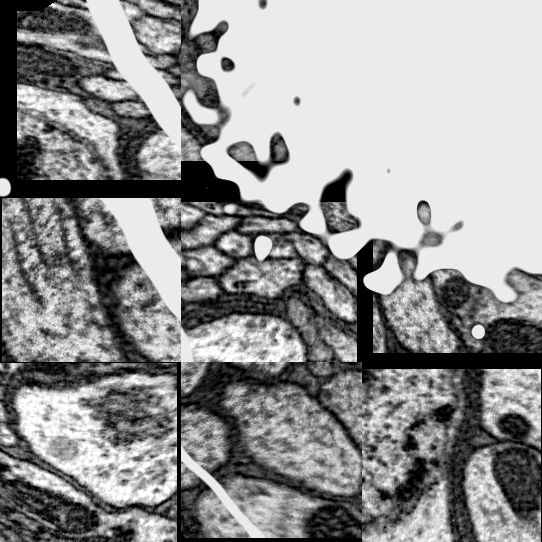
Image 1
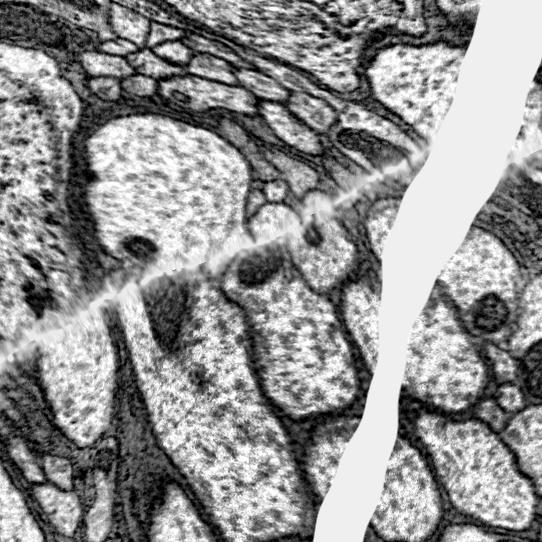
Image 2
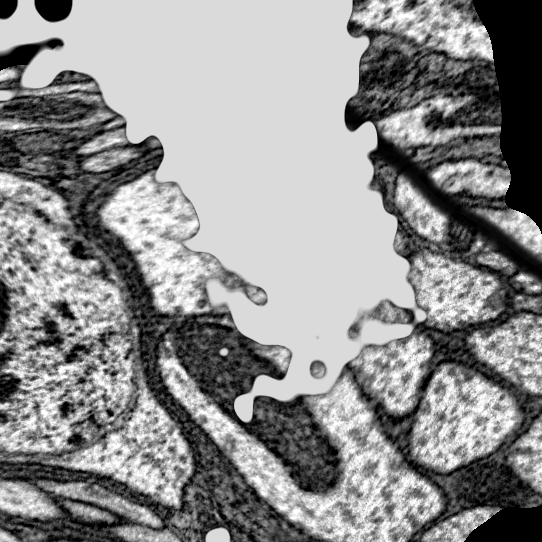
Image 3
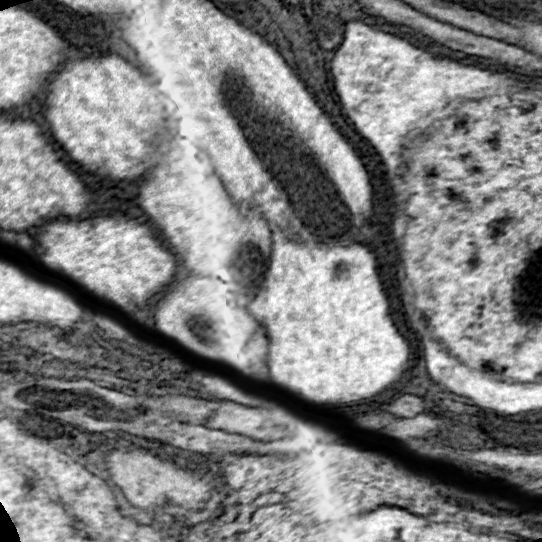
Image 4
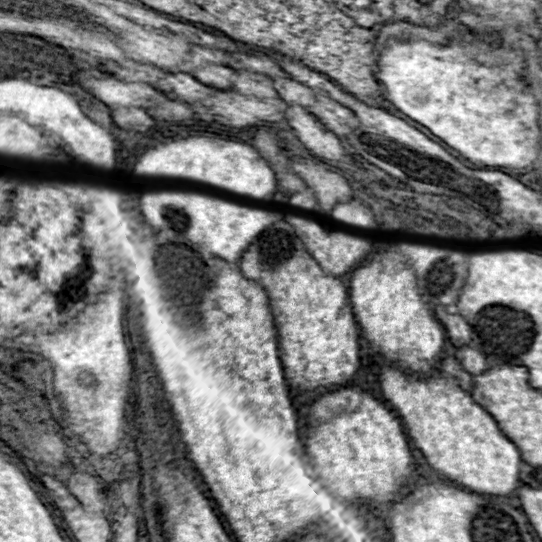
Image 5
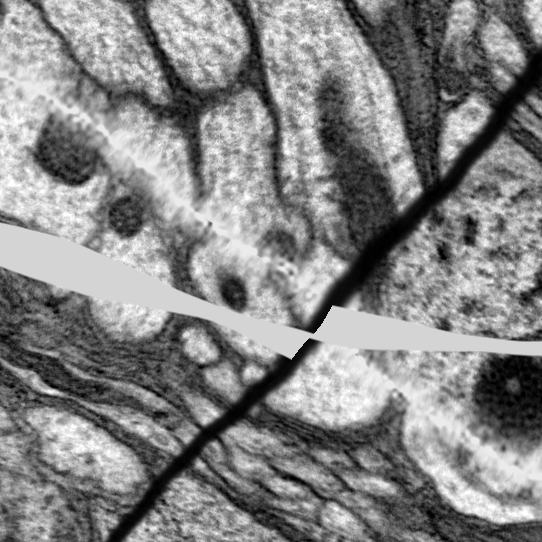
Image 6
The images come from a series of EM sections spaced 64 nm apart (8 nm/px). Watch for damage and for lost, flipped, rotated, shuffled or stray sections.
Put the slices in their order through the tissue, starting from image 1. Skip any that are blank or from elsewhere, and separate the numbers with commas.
1, 5, 2, 6, 4, 3

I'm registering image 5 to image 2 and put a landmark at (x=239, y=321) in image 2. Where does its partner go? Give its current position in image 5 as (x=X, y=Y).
(x=267, y=311)

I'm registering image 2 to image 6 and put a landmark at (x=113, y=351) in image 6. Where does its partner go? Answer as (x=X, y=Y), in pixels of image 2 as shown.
(x=482, y=223)

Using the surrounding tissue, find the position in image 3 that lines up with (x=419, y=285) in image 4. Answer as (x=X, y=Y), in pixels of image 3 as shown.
(x=103, y=279)

